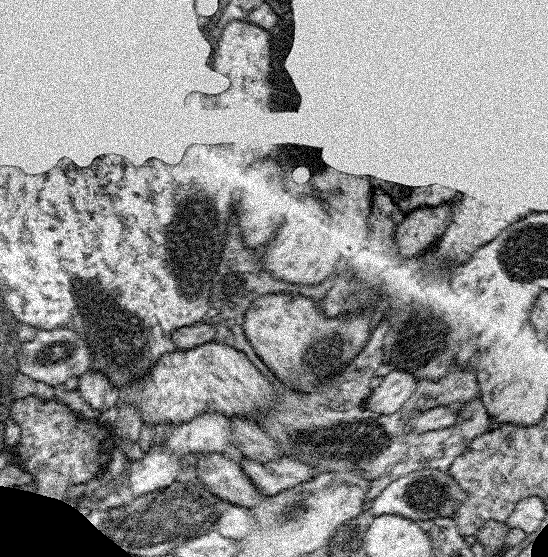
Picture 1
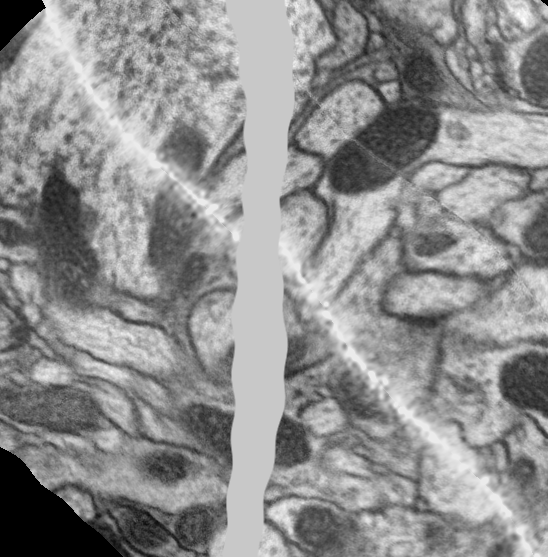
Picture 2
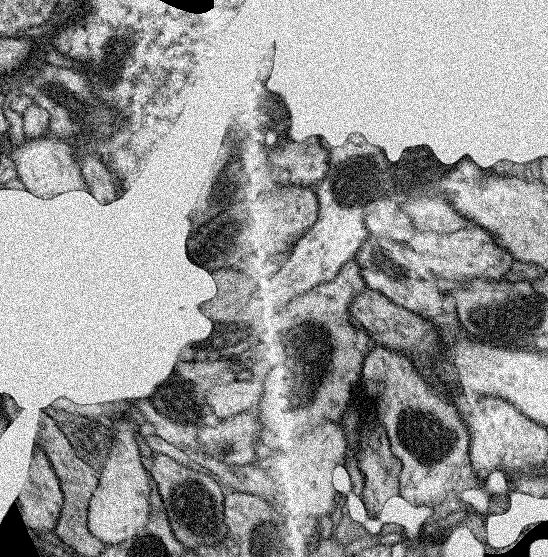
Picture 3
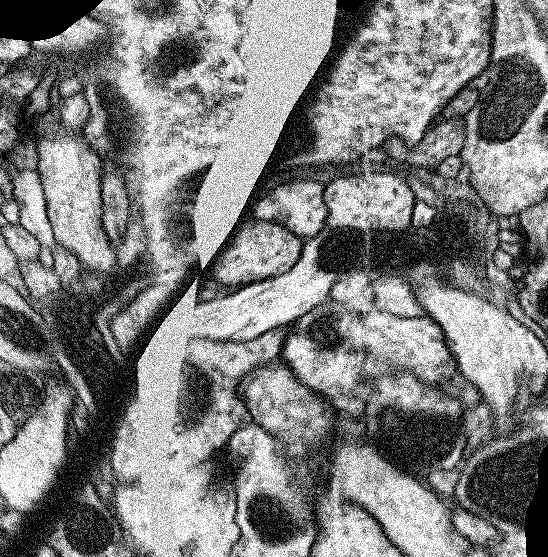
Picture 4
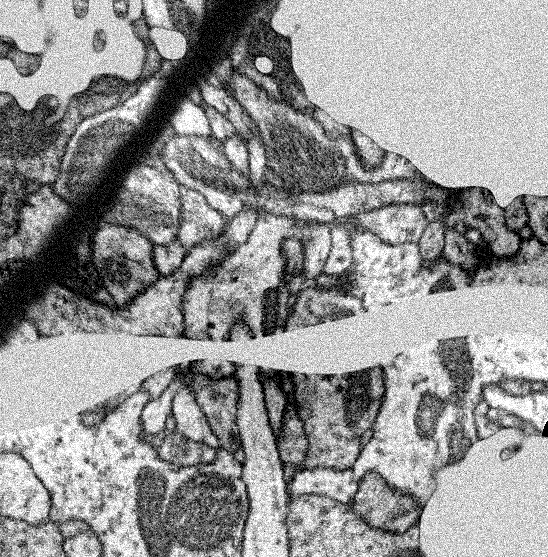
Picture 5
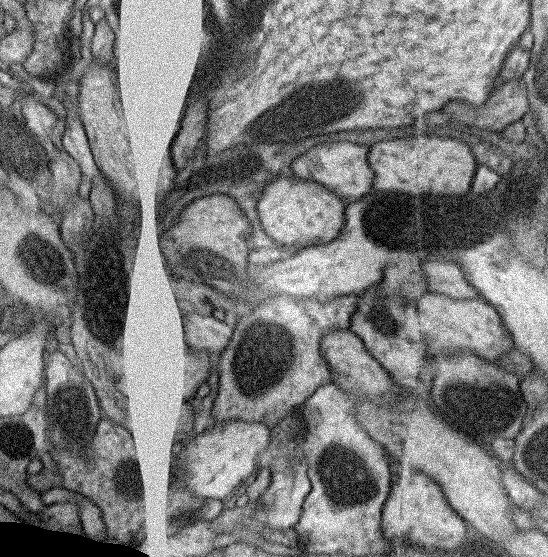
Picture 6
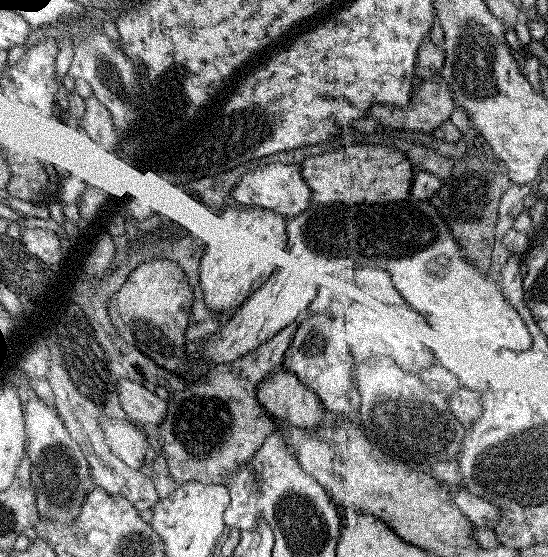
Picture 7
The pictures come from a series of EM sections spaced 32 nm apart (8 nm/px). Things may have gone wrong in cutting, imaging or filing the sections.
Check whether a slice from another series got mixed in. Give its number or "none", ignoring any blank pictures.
5

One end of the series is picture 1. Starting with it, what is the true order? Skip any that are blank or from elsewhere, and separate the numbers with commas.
1, 2, 7, 6, 3, 4

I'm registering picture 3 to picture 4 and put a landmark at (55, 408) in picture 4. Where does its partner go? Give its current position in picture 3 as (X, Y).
(126, 438)

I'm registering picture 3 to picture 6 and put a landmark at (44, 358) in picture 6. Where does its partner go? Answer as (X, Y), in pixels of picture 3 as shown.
(145, 464)

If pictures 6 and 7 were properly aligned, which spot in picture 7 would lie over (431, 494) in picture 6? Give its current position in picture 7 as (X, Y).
(381, 532)

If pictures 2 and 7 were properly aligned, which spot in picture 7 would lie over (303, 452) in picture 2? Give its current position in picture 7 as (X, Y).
(101, 402)

